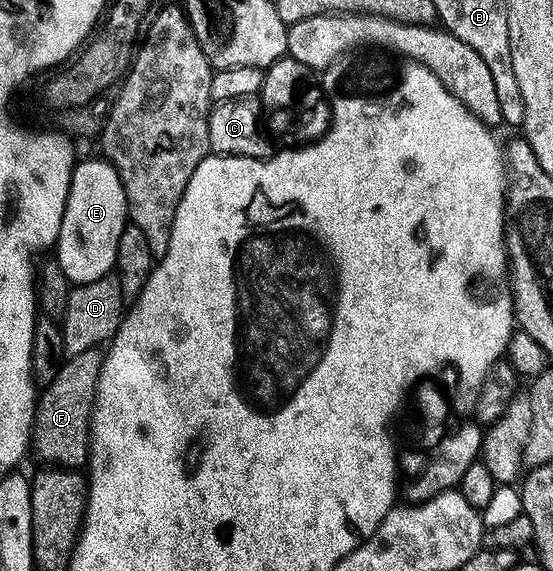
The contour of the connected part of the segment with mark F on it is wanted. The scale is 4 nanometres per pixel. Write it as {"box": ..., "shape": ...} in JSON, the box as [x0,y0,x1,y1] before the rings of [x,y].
{"box":[31,348,104,470],"shape":[[[100,348],[82,350],[82,354],[67,357],[61,364],[58,374],[46,385],[43,385],[36,401],[36,413],[32,419],[31,451],[48,466],[80,470],[88,462],[88,442],[92,434],[92,407],[96,401],[98,378],[104,365],[104,352]]]}

